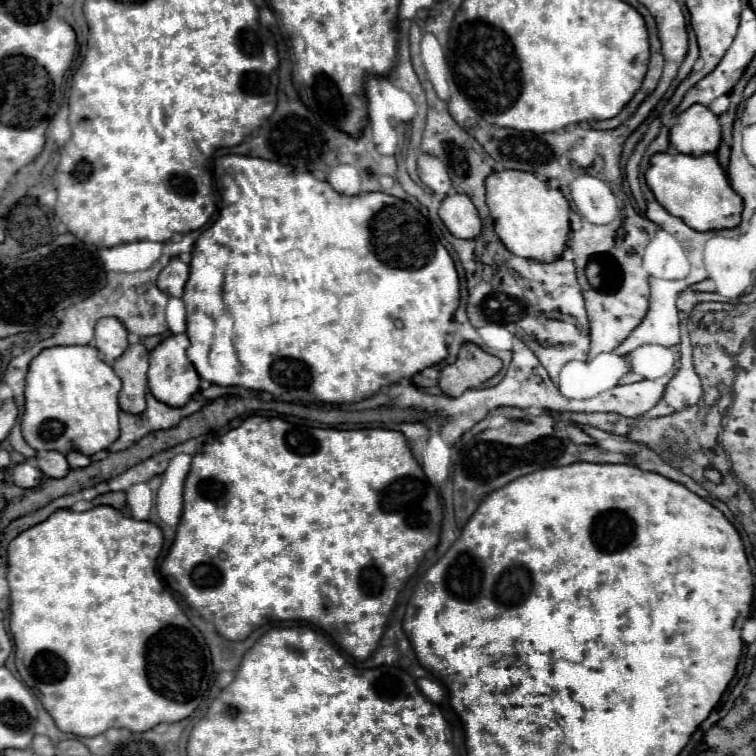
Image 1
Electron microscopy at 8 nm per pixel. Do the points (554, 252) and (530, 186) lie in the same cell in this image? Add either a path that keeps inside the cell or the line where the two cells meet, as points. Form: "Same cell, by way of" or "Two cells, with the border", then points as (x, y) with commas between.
Same cell, by way of (545, 219)

